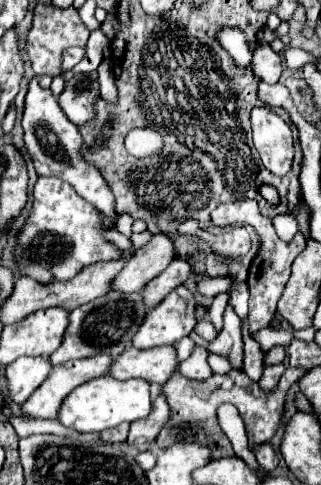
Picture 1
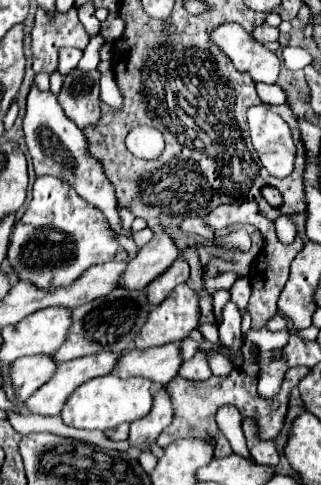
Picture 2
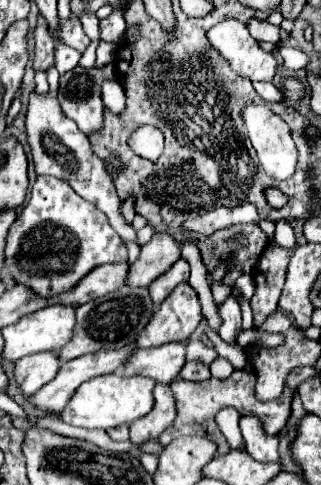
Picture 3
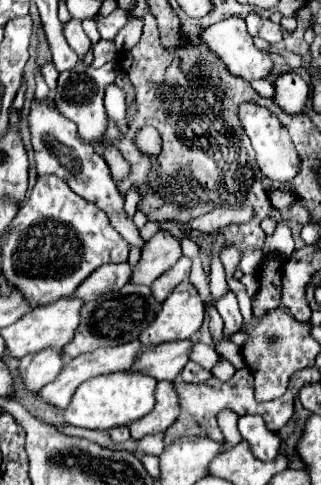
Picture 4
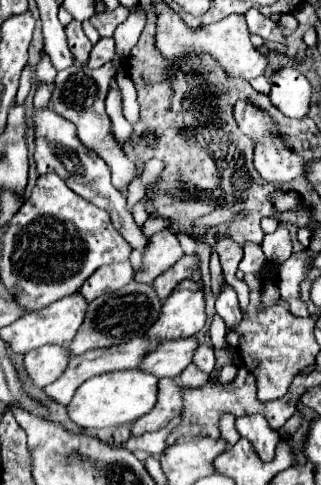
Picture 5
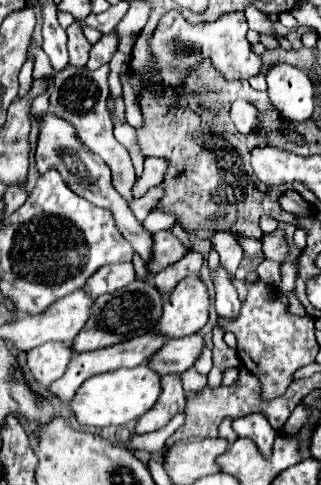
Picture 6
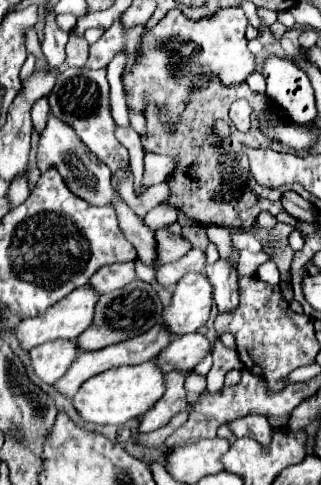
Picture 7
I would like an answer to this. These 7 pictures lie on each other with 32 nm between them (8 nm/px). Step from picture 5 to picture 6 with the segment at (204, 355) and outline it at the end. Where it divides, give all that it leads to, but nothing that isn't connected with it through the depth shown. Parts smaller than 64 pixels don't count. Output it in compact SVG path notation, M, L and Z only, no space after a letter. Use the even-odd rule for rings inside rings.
M204 348L204 350L202 350L202 354L200 354L198 362L194 364L194 368L196 368L200 374L208 374L208 372L210 372L210 368L212 368L212 352L210 352L210 348Z

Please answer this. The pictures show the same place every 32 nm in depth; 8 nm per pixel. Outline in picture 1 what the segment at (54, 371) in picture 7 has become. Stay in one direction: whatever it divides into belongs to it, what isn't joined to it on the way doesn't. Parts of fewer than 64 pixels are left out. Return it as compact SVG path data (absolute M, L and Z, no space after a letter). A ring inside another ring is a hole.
M44 356L20 358L8 364L6 378L12 400L24 404L24 400L28 400L28 396L48 378L48 372L52 372L52 368L52 362Z

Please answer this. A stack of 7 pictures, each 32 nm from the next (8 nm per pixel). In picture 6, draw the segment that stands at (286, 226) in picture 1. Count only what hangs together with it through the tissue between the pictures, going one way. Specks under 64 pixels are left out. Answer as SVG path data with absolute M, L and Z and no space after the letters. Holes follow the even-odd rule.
M278 230L278 232L274 232L274 234L268 234L268 236L264 236L264 254L266 254L266 260L270 260L270 262L276 262L276 264L280 264L280 258L286 254L286 250L284 250L284 238L282 238L282 232Z

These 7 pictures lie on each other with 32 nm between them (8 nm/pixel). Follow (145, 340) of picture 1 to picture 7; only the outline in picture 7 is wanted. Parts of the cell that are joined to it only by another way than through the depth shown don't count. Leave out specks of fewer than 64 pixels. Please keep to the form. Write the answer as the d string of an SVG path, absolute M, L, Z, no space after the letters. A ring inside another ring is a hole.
M188 272L174 290L170 306L164 310L166 328L176 334L196 332L206 324L212 308L212 284L200 272Z

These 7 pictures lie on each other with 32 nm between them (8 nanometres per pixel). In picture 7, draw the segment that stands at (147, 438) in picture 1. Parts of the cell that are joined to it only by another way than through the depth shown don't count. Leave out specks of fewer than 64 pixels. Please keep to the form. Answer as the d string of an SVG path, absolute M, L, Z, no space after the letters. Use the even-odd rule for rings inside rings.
M168 372L166 374L166 392L158 400L158 404L154 408L150 408L142 416L142 420L140 420L140 432L158 430L158 428L166 426L178 412L182 412L182 410L188 408L186 390L184 390L186 374L188 372Z

